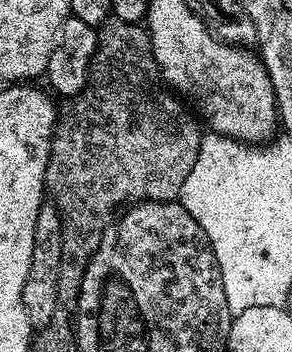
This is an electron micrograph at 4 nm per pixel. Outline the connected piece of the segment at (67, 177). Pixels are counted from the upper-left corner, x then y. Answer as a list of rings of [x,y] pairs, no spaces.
[[[112,17],[97,32],[98,47],[91,57],[87,85],[83,91],[70,96],[64,102],[67,103],[64,107],[62,104],[58,108],[47,162],[45,191],[50,202],[59,208],[63,230],[59,282],[62,284],[62,294],[71,297],[78,296],[78,283],[83,279],[83,271],[89,265],[97,245],[101,245],[105,229],[115,222],[120,208],[144,201],[165,203],[178,200],[185,177],[189,177],[189,169],[193,169],[193,161],[197,161],[204,137],[204,132],[199,131],[196,116],[178,103],[180,100],[160,78],[151,37],[140,24]]]

